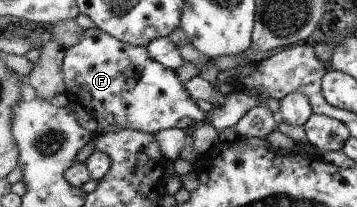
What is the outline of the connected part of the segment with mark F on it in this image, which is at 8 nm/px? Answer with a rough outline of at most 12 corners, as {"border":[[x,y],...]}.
{"border":[[86,29],[63,63],[81,125],[233,129],[265,101],[227,92],[203,112],[146,47]]}

